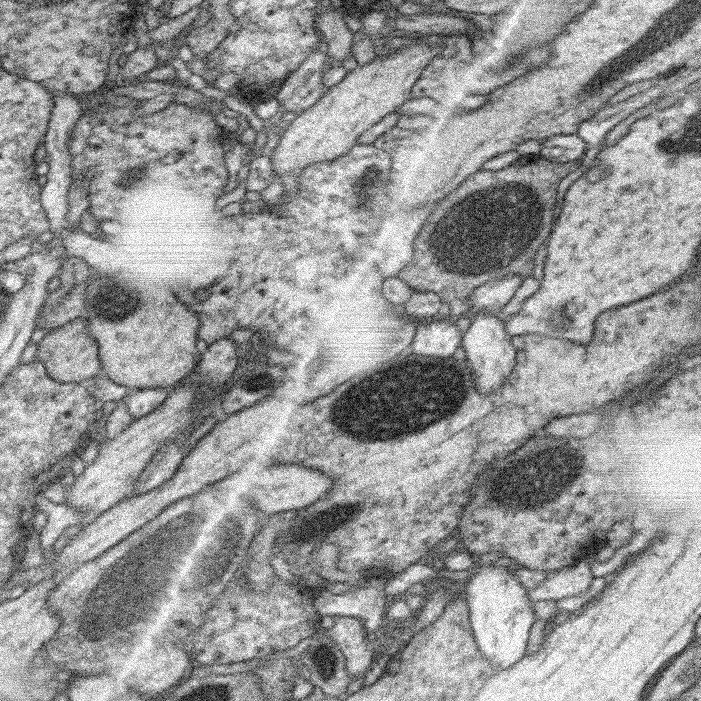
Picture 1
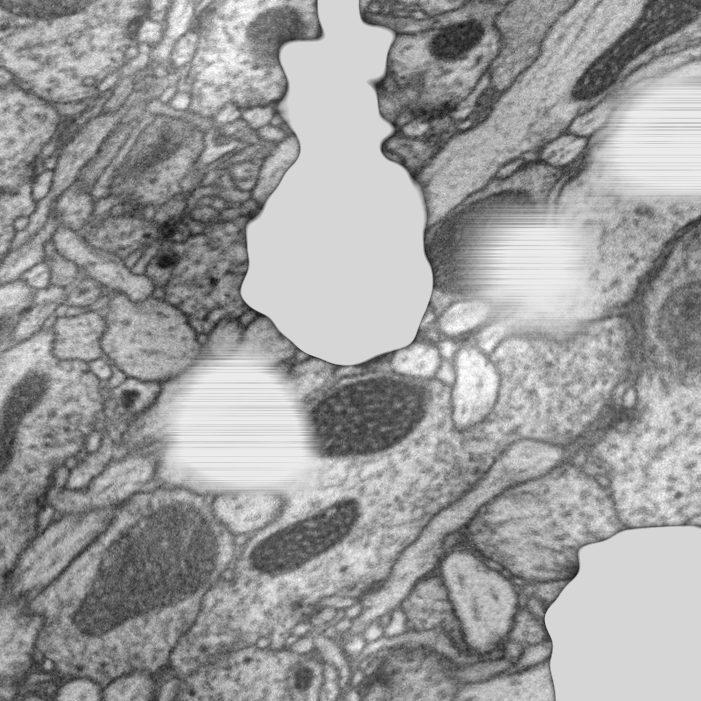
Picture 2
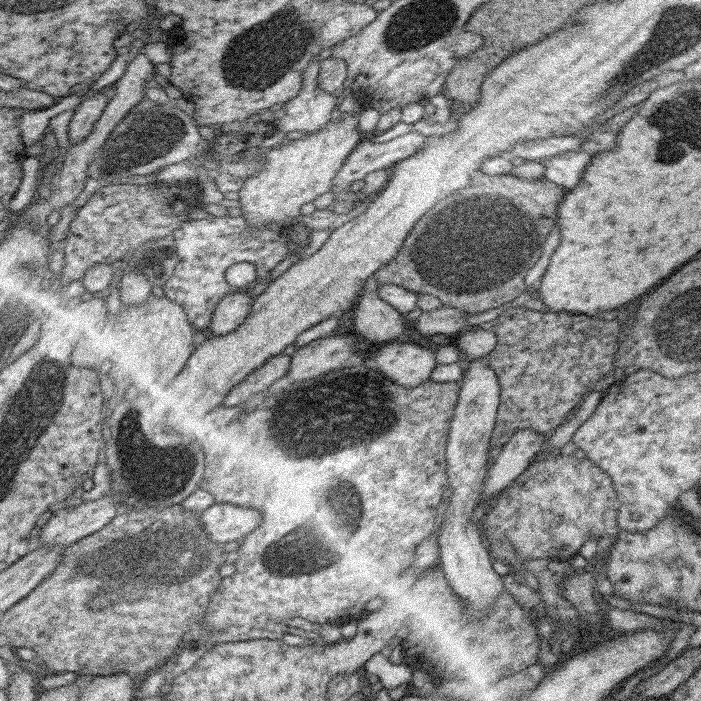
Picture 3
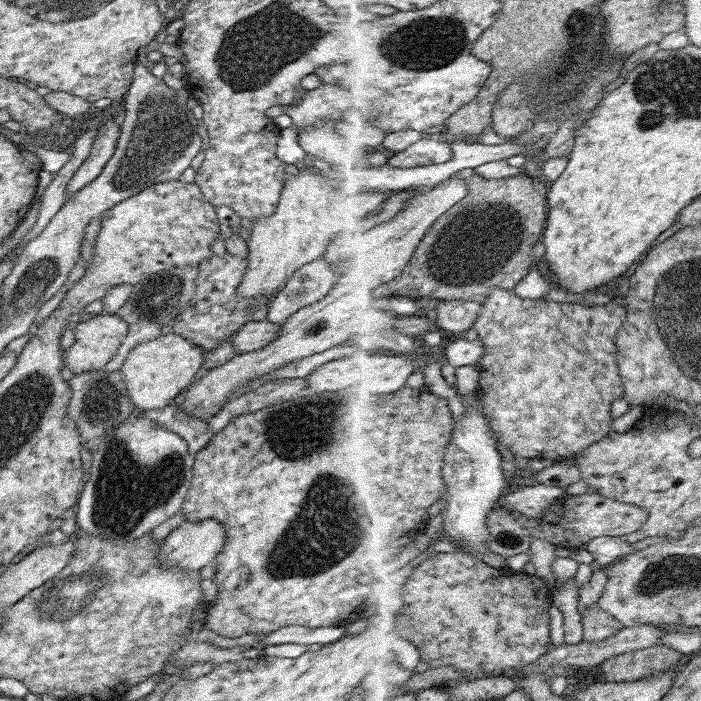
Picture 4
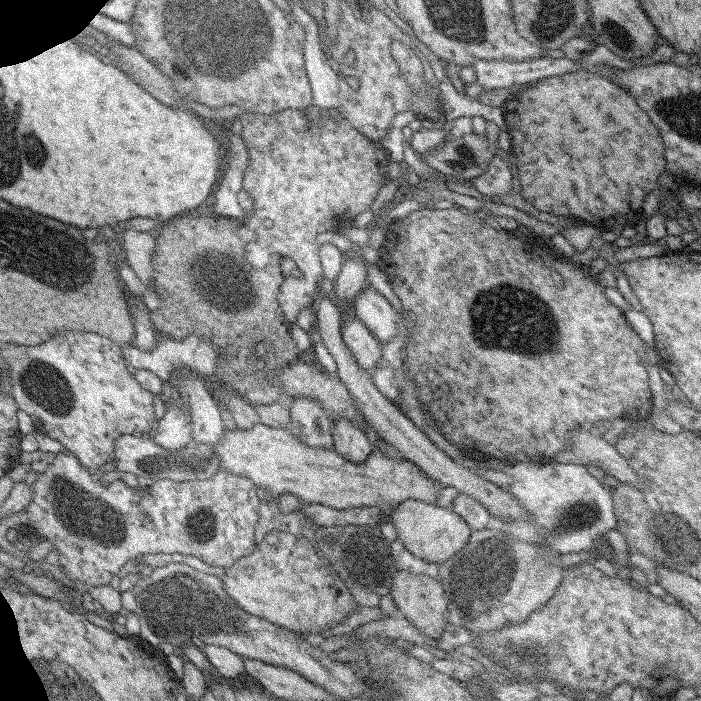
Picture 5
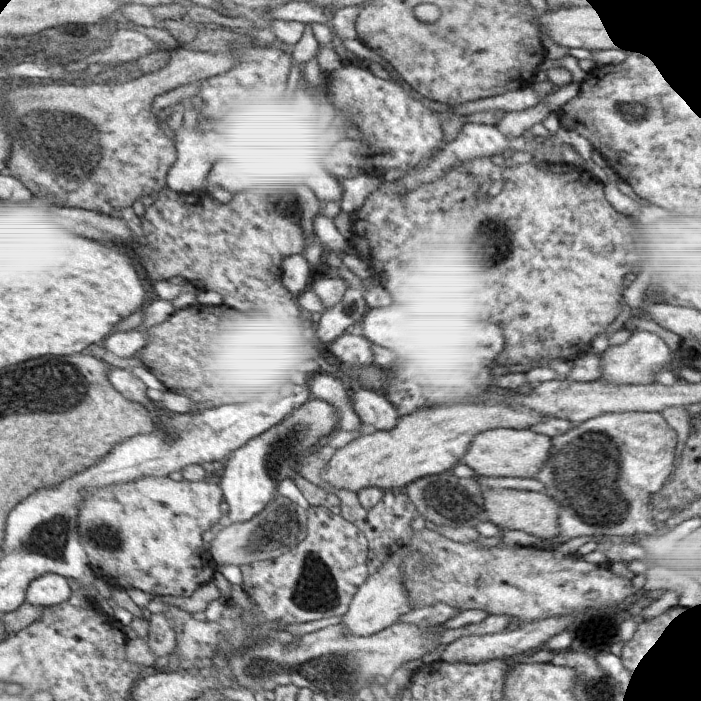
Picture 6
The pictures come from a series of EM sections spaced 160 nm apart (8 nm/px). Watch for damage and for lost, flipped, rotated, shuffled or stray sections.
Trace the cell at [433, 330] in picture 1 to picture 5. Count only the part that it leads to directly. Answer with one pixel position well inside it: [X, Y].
[370, 307]

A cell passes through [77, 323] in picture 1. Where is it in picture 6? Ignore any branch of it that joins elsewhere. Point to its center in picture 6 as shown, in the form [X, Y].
[515, 508]

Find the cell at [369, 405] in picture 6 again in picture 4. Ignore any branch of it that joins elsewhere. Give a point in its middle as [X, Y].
[254, 336]

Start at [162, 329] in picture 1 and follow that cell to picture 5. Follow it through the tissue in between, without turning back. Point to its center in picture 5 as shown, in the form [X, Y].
[433, 533]

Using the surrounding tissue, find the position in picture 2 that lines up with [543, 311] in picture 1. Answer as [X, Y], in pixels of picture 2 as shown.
[532, 323]

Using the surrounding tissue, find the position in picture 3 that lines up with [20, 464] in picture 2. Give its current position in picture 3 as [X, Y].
[21, 486]

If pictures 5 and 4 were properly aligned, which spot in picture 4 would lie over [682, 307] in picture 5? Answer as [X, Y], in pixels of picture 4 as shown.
[300, 695]

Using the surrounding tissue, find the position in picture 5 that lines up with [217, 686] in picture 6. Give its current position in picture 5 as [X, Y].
[62, 549]

